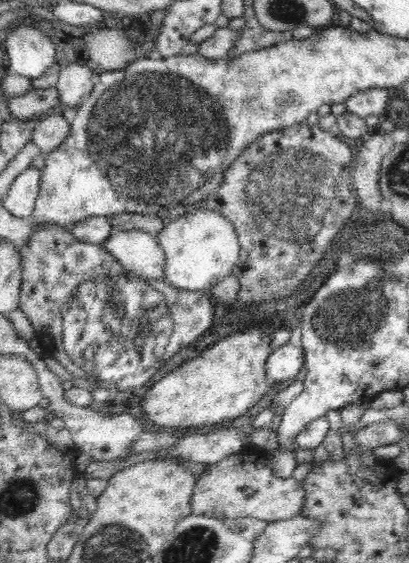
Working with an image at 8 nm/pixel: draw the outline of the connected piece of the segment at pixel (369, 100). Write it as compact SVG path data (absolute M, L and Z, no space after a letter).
M379 87L359 91L344 100L349 112L364 119L371 115L381 117L387 108L387 102L389 102L389 92Z

